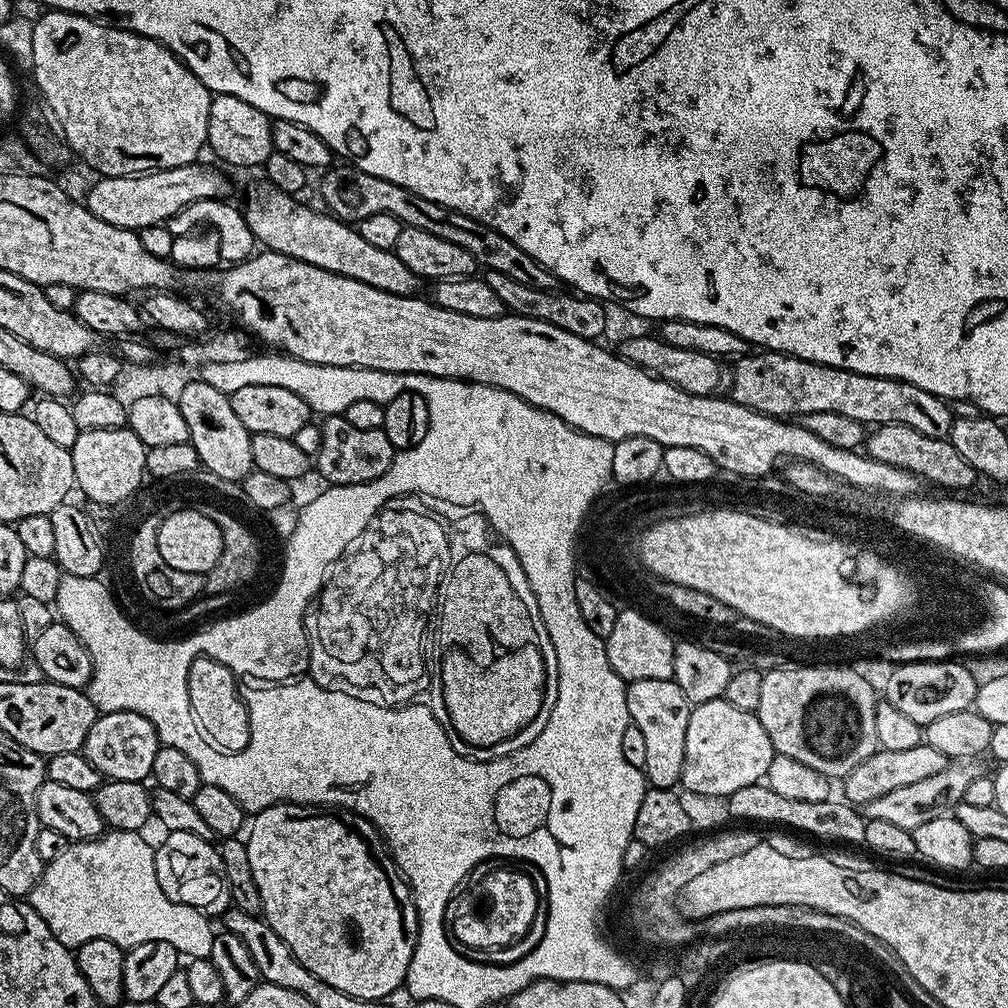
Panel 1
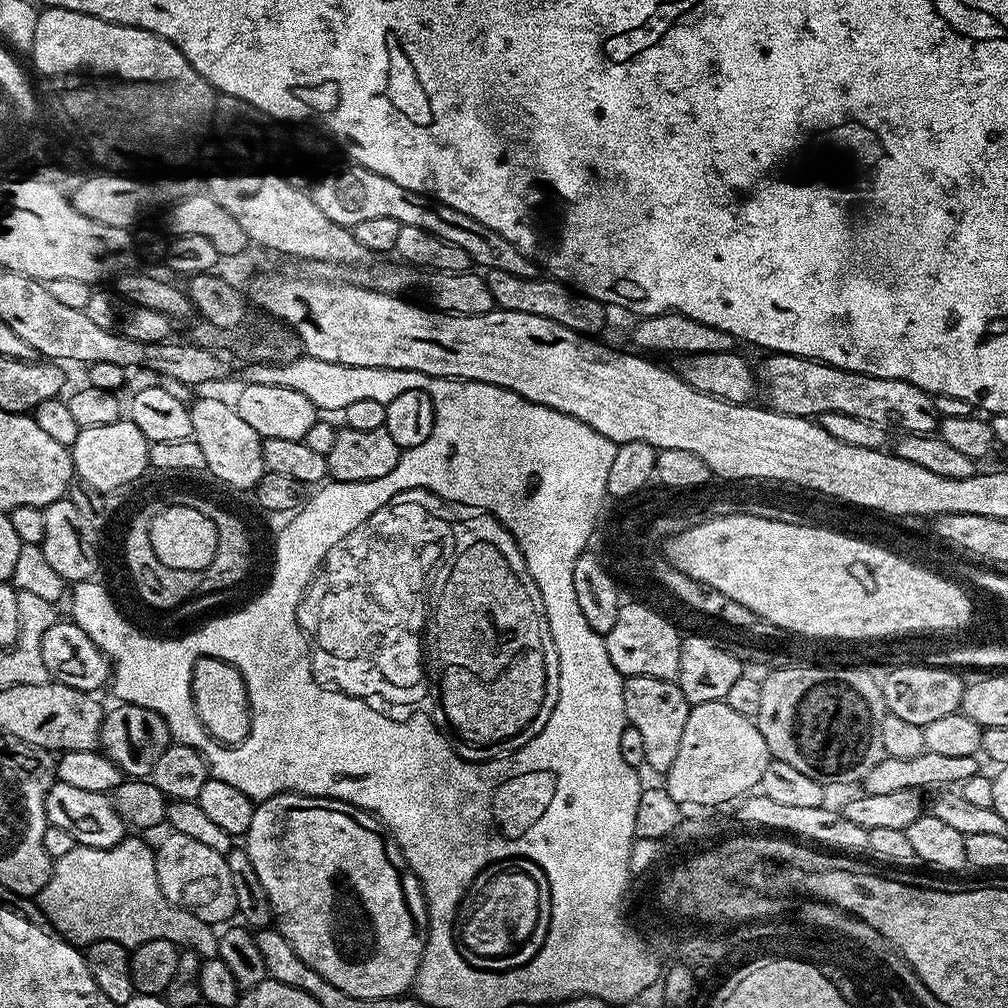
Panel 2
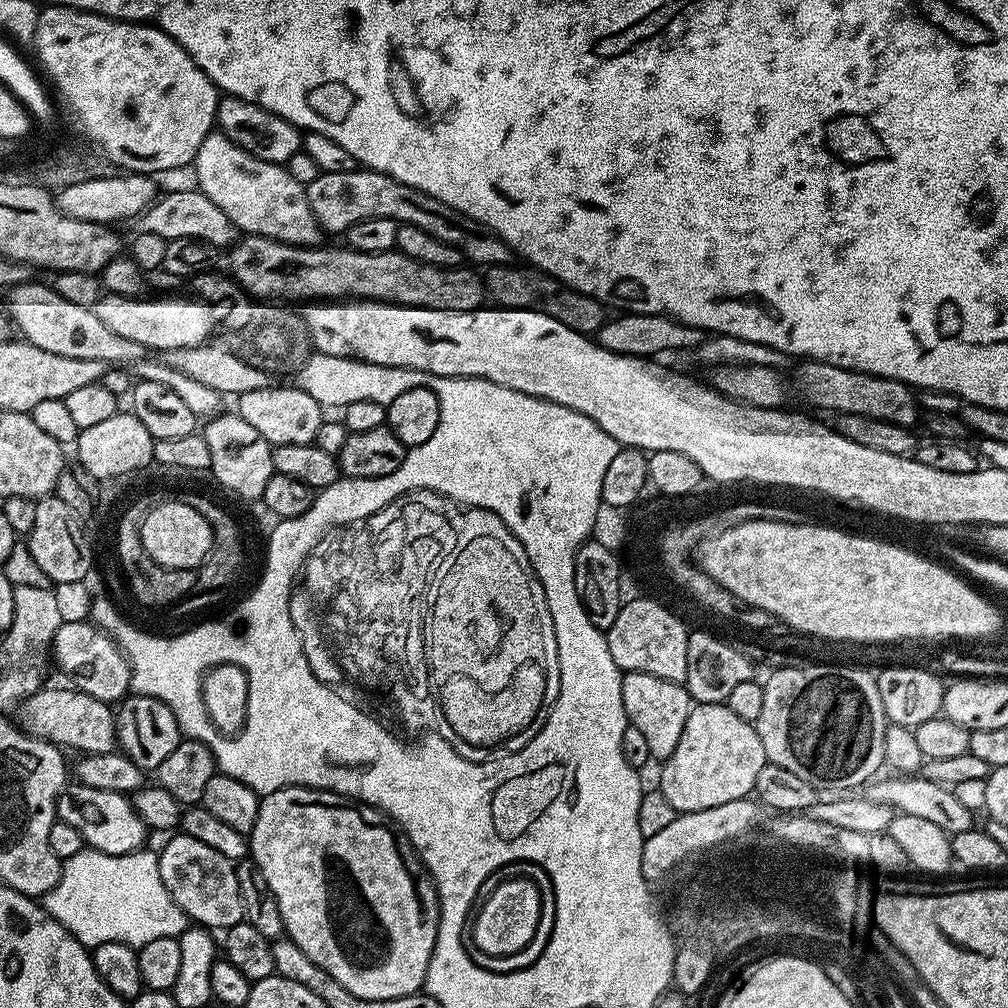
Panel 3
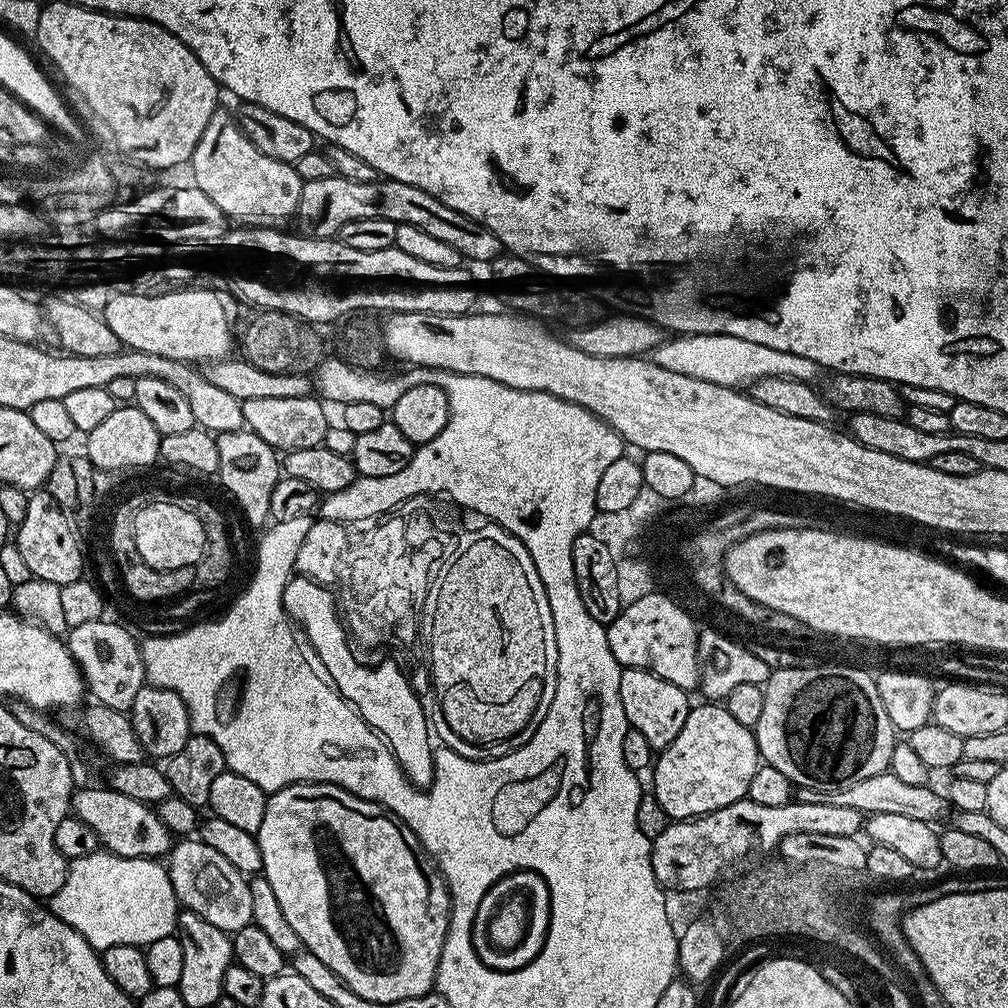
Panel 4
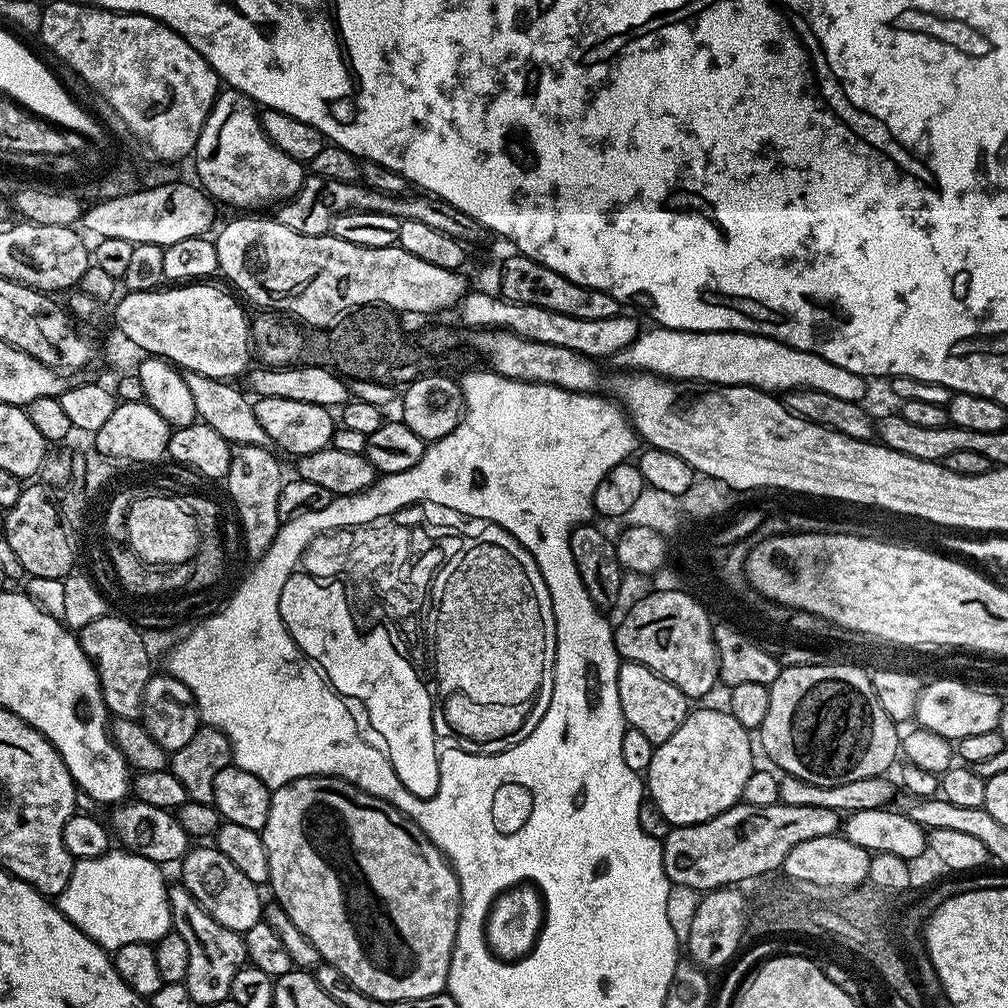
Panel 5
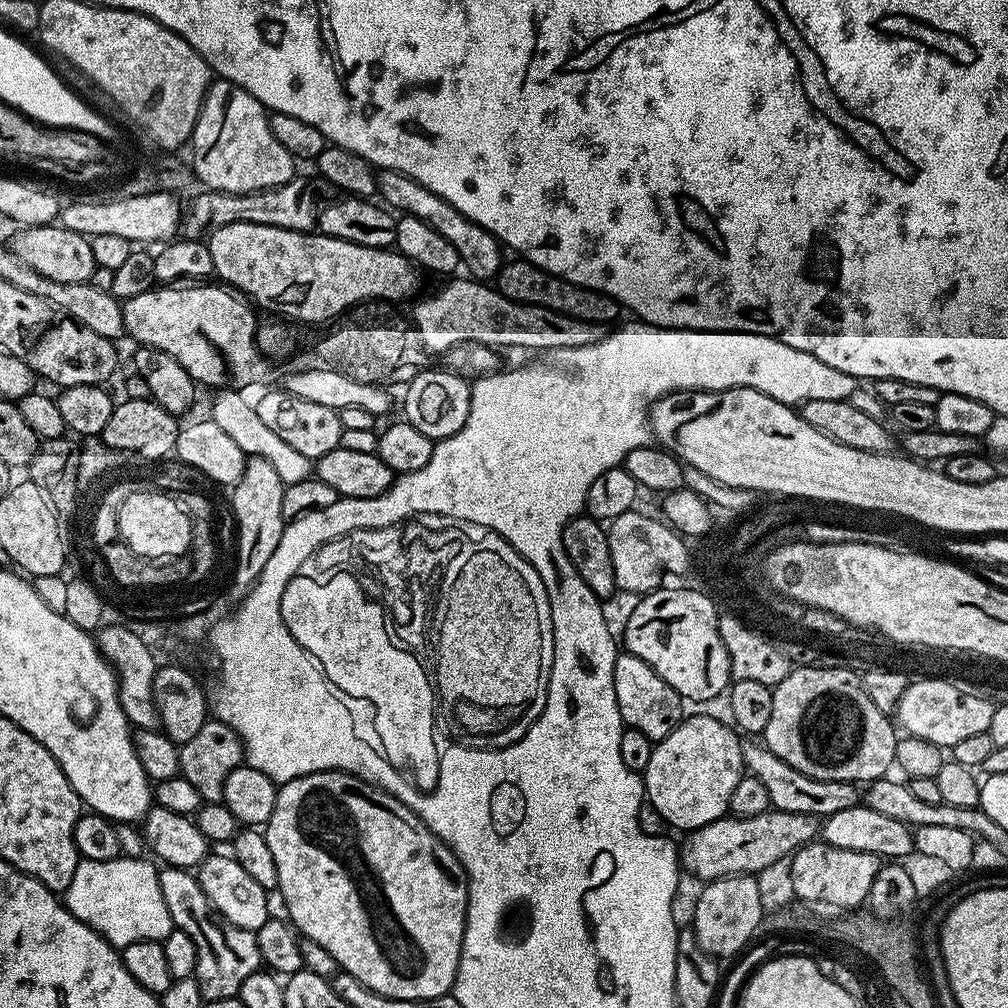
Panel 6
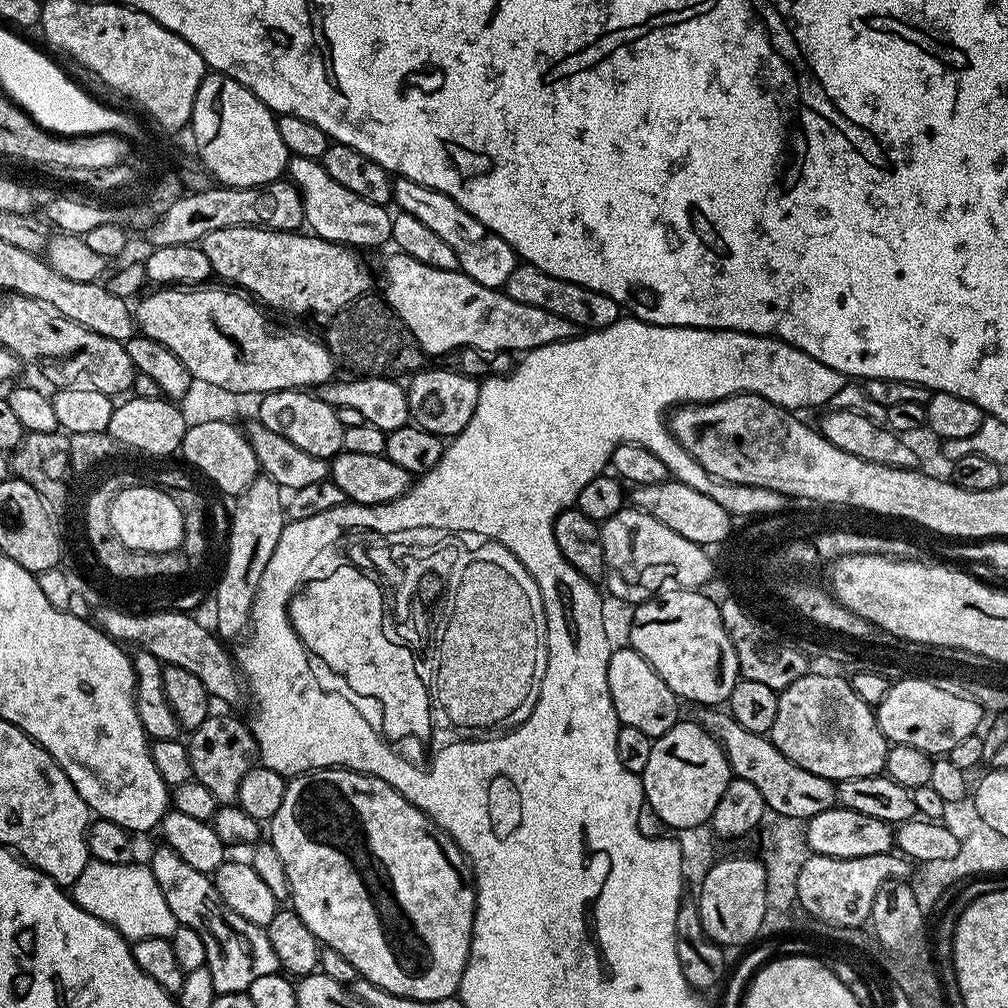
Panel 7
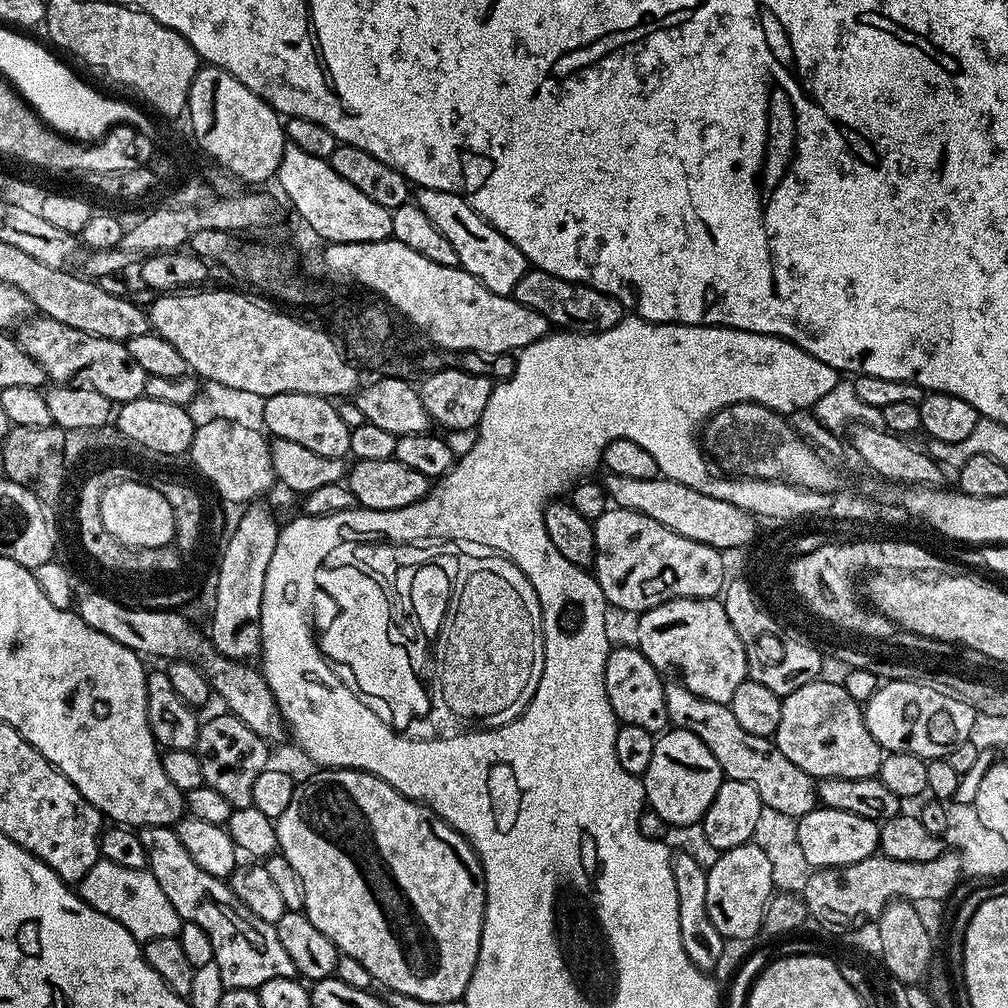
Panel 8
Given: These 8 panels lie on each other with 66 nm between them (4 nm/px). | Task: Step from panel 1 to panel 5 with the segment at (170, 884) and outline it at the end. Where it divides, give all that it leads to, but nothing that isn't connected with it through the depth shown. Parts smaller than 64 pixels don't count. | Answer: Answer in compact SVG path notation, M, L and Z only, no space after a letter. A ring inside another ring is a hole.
M193 847L179 868L179 879L184 888L190 890L190 894L200 903L202 910L206 910L210 918L214 918L214 922L241 934L250 930L250 926L261 923L261 889L250 882L250 878L246 878L246 874L242 874L242 870L238 870L238 866L234 866L234 862L230 862L230 858L226 858L226 854L219 852L216 847Z

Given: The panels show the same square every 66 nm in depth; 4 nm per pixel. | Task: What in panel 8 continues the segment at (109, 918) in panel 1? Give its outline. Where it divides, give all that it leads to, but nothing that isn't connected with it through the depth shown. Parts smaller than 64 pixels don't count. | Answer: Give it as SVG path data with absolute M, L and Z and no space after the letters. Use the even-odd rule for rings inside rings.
M101 858L80 880L78 895L94 910L106 914L106 918L126 926L135 940L143 942L180 934L182 921L178 910L170 906L170 898L162 894L162 886L147 870L126 870L126 866L114 866L114 862Z

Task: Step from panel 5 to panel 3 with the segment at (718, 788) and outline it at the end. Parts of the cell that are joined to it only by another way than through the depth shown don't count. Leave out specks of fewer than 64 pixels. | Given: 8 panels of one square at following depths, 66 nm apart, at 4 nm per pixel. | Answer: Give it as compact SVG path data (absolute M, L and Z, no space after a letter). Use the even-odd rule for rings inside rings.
M727 703L696 704L686 718L686 727L682 730L682 738L678 738L678 746L674 746L674 754L663 761L658 791L677 814L710 810L710 806L722 806L722 802L745 799L755 789L758 770L762 770L765 762L762 742L749 721L738 718Z

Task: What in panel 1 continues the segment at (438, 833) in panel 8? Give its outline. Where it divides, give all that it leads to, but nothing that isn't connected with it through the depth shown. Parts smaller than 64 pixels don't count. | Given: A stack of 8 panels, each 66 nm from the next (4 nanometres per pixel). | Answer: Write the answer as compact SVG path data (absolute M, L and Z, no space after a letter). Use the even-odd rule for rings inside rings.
M279 803L262 809L251 817L250 826L252 829L246 835L248 853L250 854L250 870L254 870L254 882L258 886L258 894L262 894L262 906L264 907L262 916L267 920L268 925L290 946L294 958L310 970L322 982L334 986L334 990L342 990L342 994L350 994L359 1000L379 1000L383 1001L384 996L391 992L401 991L404 979L410 966L410 958L414 954L414 946L418 938L420 923L416 913L416 903L412 897L412 890L408 887L408 881L400 874L399 868L392 860L392 853L388 851L384 837L380 831L368 821L364 816L359 816L357 812L350 812L347 808L329 808L319 804L305 803Z

